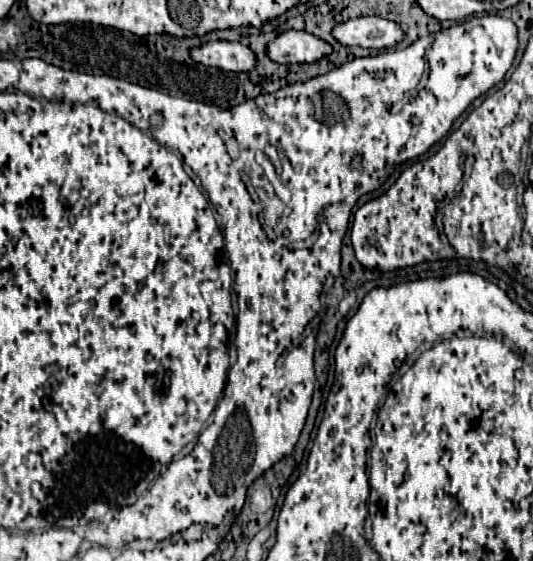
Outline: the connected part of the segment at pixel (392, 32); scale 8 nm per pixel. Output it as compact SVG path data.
M358 17L334 27L332 35L342 45L358 45L366 49L386 49L404 39L398 23L382 17Z

